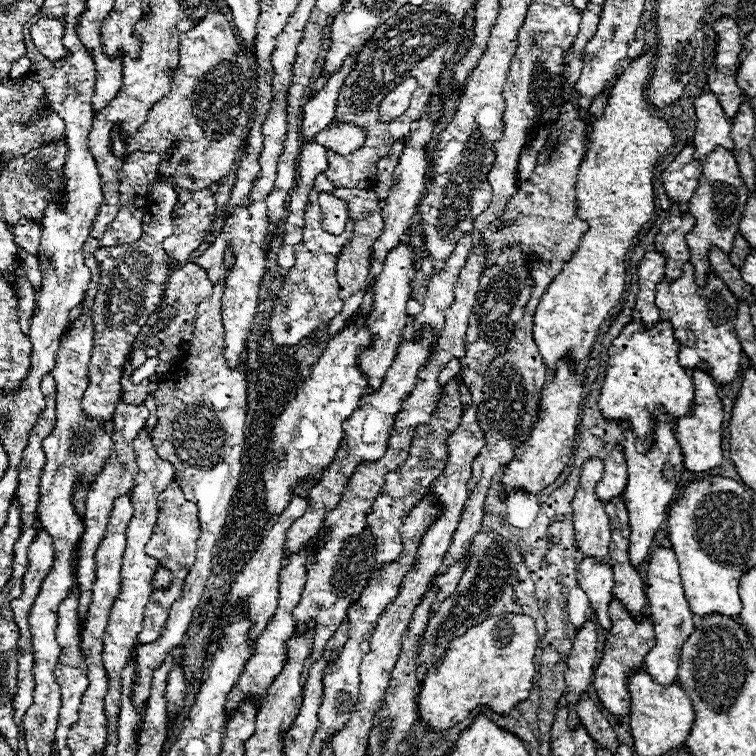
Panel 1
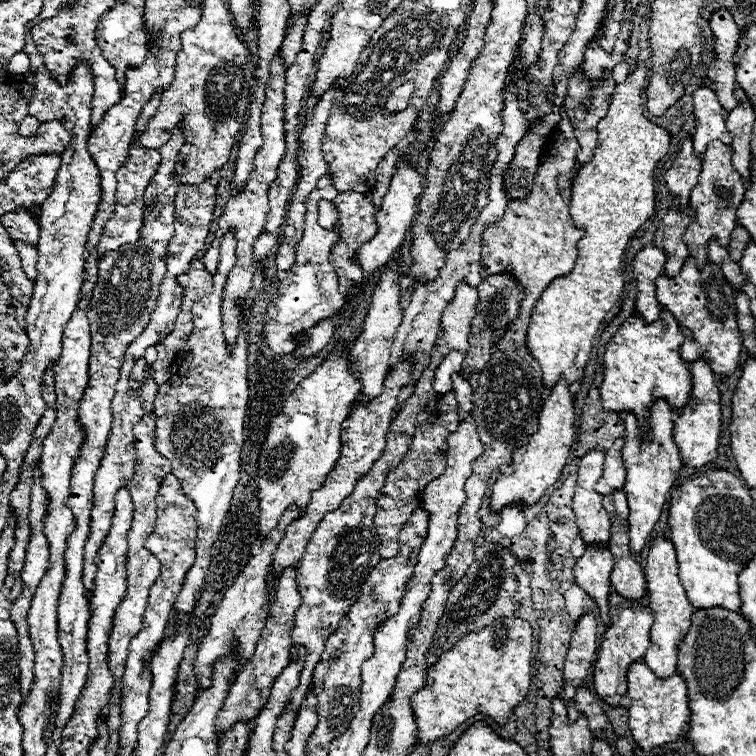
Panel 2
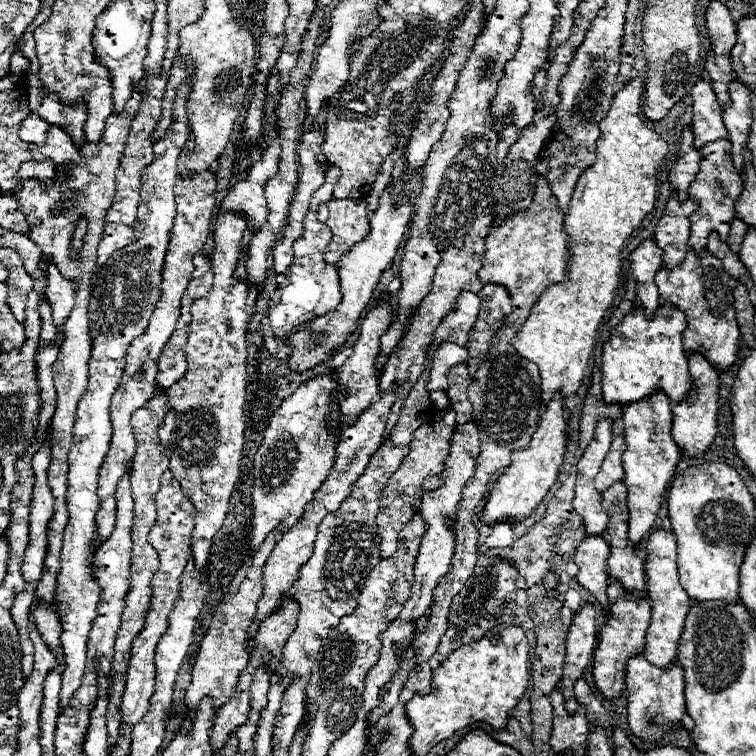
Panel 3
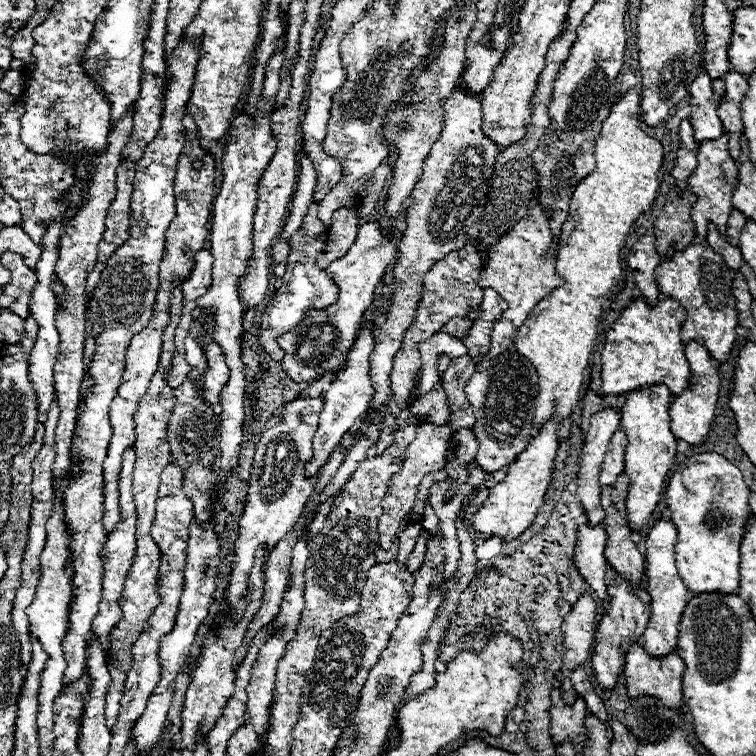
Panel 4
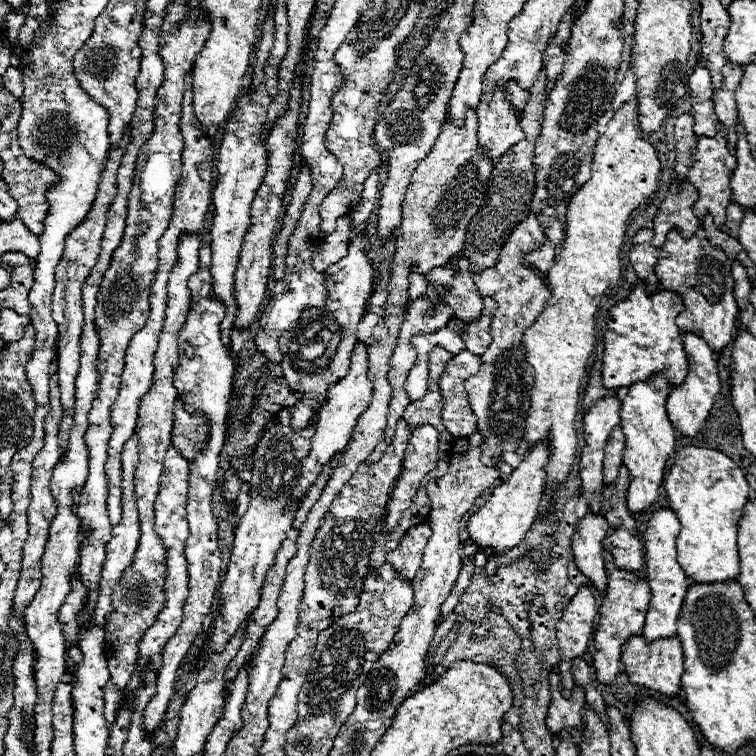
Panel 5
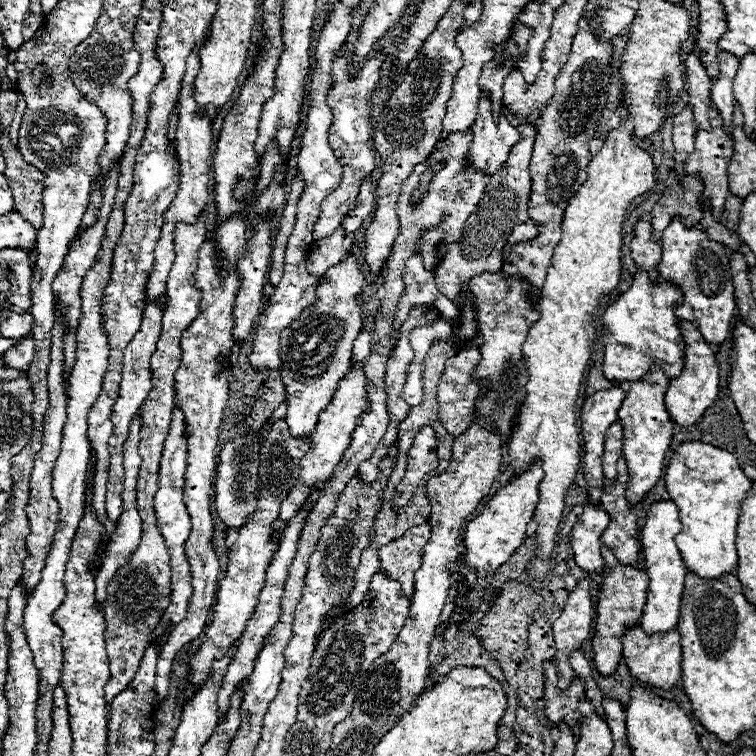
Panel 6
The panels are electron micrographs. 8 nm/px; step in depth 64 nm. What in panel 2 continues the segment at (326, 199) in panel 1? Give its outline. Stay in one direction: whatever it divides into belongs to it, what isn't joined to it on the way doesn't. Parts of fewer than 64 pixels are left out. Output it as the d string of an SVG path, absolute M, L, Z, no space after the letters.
M320 200L320 213L318 223L325 229L338 232L338 208L330 200Z

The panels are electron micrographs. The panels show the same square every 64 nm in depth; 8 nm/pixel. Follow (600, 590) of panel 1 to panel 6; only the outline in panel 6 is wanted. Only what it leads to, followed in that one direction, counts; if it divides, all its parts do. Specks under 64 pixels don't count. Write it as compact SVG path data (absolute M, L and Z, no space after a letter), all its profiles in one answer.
M592 502L584 504L584 512L578 516L572 536L570 536L570 546L574 550L574 560L576 564L590 574L594 582L602 582L602 570L604 570L604 560L600 554L600 538L602 532L608 528L610 516L604 512L602 506L594 506Z

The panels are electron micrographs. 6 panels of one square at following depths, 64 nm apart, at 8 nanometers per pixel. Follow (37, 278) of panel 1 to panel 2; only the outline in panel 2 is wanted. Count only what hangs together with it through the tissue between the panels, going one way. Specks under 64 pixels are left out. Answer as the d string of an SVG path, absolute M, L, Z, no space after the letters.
M14 242L14 246L16 246L16 250L18 250L18 254L20 254L20 258L22 258L22 268L24 268L24 272L26 272L26 276L30 276L30 280L34 282L36 280L36 276L38 276L38 270L36 270L36 262L38 262L38 250L36 248L32 248L32 246L28 246L26 242Z

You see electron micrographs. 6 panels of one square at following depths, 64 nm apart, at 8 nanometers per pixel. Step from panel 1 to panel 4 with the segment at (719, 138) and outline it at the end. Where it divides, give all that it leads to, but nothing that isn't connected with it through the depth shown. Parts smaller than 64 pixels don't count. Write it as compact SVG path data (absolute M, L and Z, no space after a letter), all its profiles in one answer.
M708 74L700 76L690 86L690 106L692 106L692 128L698 144L702 140L716 140L724 134L724 126L718 118L718 96L712 90L712 80Z

